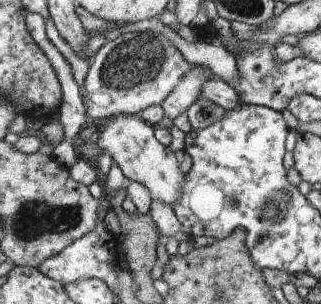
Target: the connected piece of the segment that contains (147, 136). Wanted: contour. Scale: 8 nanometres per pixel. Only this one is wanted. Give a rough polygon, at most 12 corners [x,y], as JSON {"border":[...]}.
{"border":[[140,114],[98,127],[99,145],[153,200],[174,207],[186,175]]}

